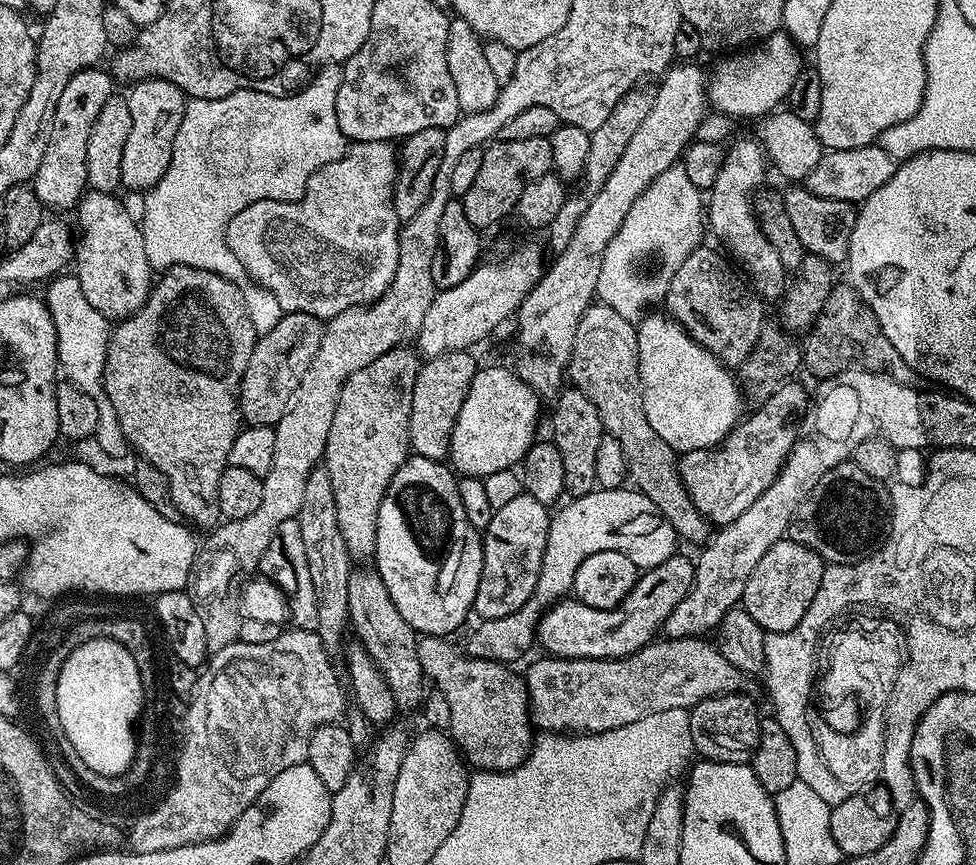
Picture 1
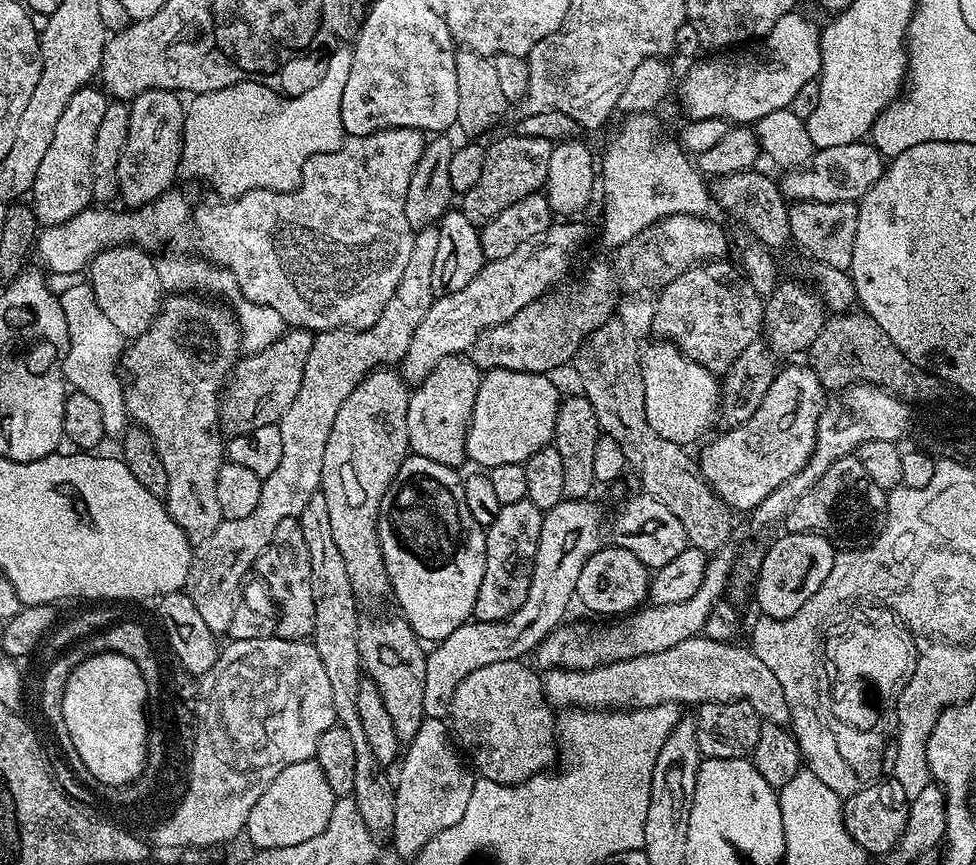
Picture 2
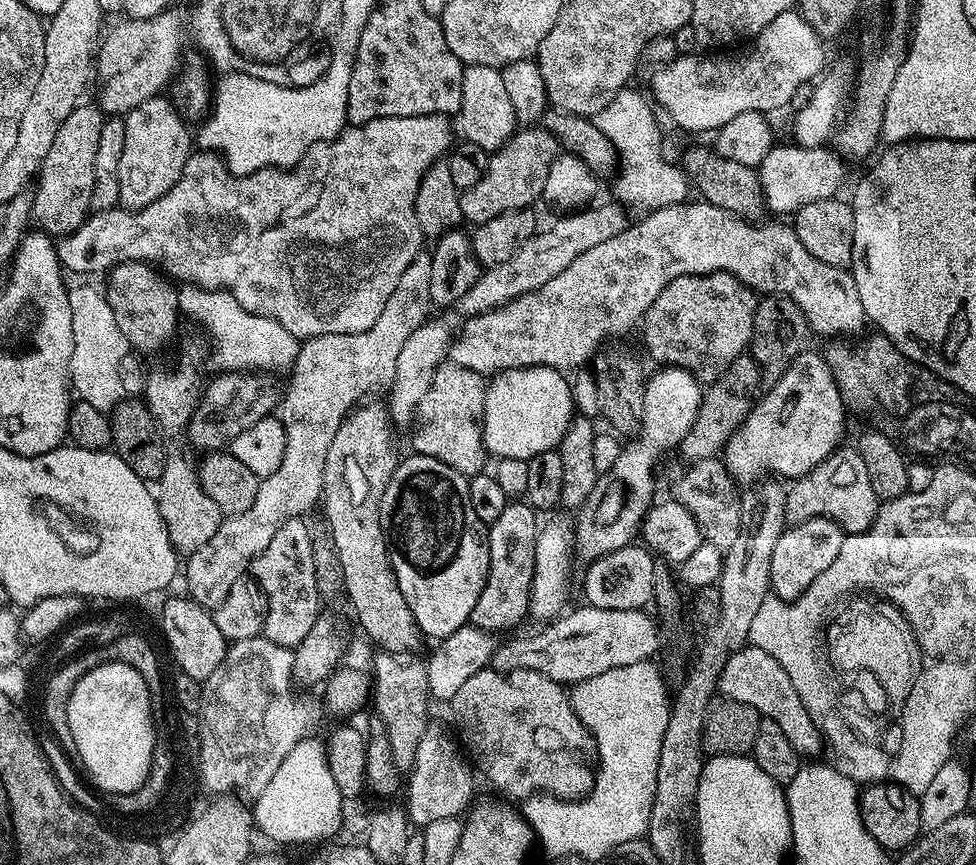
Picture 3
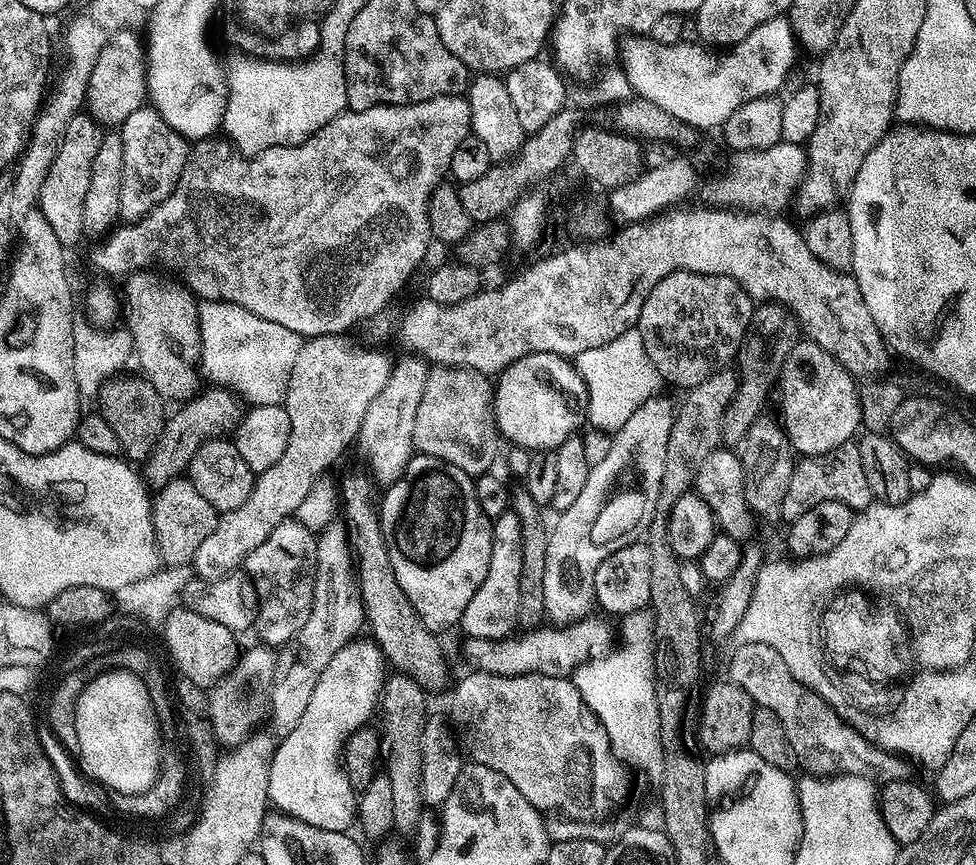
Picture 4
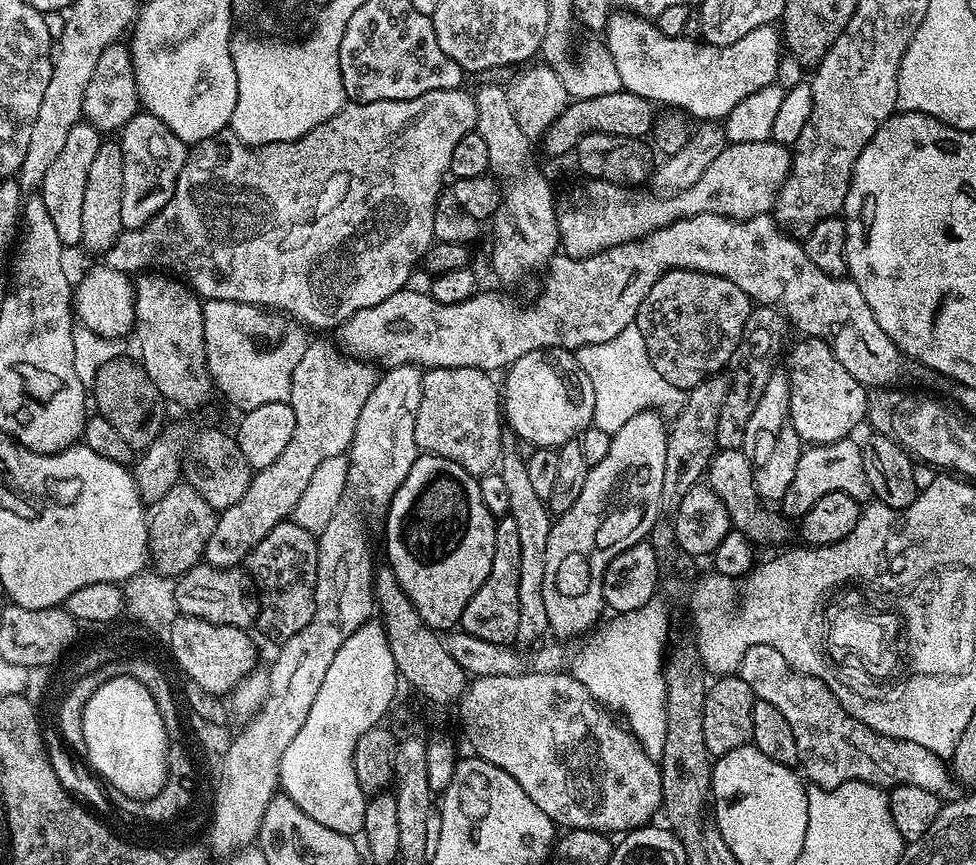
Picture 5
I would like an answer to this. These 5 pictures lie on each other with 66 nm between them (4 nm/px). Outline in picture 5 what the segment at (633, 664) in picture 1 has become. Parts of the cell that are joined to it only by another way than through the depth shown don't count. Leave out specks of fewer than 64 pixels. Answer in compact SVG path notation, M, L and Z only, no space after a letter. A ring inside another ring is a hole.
M750 646L750 650L741 655L738 675L750 686L757 700L770 702L770 706L775 706L786 722L790 722L794 743L798 745L799 771L809 781L812 779L815 787L836 788L839 784L860 780L885 790L897 784L922 786L922 790L937 794L947 790L950 768L941 757L912 742L894 740L867 728L846 712L836 694L821 680L797 672L773 646Z

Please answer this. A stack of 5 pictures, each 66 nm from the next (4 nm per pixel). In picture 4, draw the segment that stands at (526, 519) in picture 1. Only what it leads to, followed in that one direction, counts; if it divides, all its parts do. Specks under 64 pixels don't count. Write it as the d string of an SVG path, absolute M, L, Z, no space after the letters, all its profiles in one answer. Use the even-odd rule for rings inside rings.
M515 510L503 512L492 521L492 545L490 546L490 570L486 579L478 586L474 598L466 605L459 627L464 628L465 637L501 640L513 635L520 624L522 602L522 522Z

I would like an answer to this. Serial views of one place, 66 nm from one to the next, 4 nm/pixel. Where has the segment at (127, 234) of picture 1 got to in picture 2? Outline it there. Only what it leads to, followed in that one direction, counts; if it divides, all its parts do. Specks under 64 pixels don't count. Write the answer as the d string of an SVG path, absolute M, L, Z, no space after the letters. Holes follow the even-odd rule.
M121 242L99 252L86 272L102 314L106 314L110 323L126 338L135 338L145 332L160 313L160 305L166 296L158 278L156 260L148 256L151 255L145 249Z

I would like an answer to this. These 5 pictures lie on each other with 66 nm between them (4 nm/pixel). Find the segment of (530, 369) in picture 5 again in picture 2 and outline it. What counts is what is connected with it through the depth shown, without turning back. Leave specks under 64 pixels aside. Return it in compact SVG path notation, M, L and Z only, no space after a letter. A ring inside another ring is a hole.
M505 368L485 371L480 378L478 398L474 398L474 410L464 439L468 460L484 470L504 468L507 464L520 466L530 458L530 454L549 447L553 443L552 435L556 429L556 419L562 399L562 392L556 389L556 384L552 379L551 375L543 372L515 372Z

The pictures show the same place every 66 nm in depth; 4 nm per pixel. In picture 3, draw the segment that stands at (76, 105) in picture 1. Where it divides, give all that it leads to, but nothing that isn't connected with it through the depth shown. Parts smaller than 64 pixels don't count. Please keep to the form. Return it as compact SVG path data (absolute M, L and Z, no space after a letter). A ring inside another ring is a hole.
M81 102L58 126L58 134L54 134L54 142L35 177L36 190L31 193L31 219L39 231L53 238L68 236L93 211L90 194L94 194L94 158L105 119L105 112L95 103Z

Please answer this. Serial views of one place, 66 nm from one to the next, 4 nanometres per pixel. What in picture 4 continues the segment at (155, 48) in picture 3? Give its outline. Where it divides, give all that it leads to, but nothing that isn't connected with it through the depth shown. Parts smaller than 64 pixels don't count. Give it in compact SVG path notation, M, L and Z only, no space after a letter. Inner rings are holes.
M132 30L115 32L102 46L102 54L98 54L98 62L94 62L94 70L90 70L87 111L102 126L119 126L134 114L134 110L145 107L148 100L148 62L146 44Z

